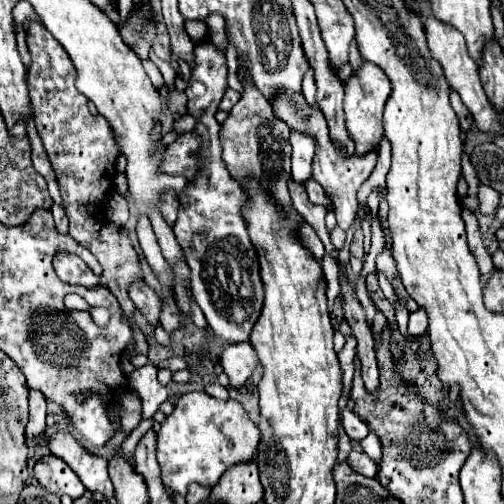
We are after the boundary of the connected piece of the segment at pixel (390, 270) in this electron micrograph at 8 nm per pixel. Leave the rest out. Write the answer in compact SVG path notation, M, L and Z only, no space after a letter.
M385 247L385 251L381 251L377 255L377 271L385 273L385 277L389 281L393 281L395 277L399 277L399 271L395 267L395 259L393 259L393 251L389 247Z

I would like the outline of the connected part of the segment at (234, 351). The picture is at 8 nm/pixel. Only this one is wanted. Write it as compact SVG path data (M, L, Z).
M247 339L243 343L231 343L221 355L221 365L231 379L231 385L239 387L255 371L255 367L259 365L259 357L255 355L255 347L251 347L251 341Z

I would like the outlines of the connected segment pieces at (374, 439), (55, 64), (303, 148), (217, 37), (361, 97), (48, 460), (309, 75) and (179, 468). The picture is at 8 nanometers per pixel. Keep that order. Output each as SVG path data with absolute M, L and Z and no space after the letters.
M369 431L369 435L361 441L361 447L363 447L363 451L377 463L377 467L381 467L383 447L381 447L381 443L379 443L379 437L377 437L373 431Z
M29 19L27 23L27 49L31 55L29 93L35 113L33 121L57 175L63 207L69 217L69 235L97 257L103 273L95 275L81 261L81 257L73 253L57 253L53 259L53 267L59 279L63 279L65 283L83 287L107 287L117 297L123 313L131 319L135 317L137 307L129 299L129 287L133 285L133 281L143 279L141 263L127 229L123 225L111 223L105 215L105 209L109 205L107 195L113 187L111 173L115 173L115 161L119 157L115 135L103 117L93 117L89 113L89 99L75 87L75 67L67 51L37 19Z
M291 129L291 175L295 183L305 185L311 179L311 167L313 167L313 155L315 155L315 137L307 135L303 131Z
M209 15L205 19L209 27L209 43L213 43L219 51L227 51L227 37L225 37L225 19L221 15Z
M363 61L359 71L353 71L351 79L345 83L345 117L347 129L355 141L355 155L367 155L383 139L383 107L391 93L391 83L387 75L369 61Z
M53 455L41 457L35 463L35 477L47 491L51 491L59 497L69 495L71 499L77 499L85 493L81 479L71 471L71 467L67 463L63 463L63 459L53 457Z
M309 67L309 71L307 71L305 77L303 77L303 95L305 95L307 103L309 103L313 109L319 109L319 105L317 105L317 101L315 101L315 81L313 81L313 71L311 71L311 67Z
M205 391L185 393L175 405L173 413L161 423L161 431L157 433L157 461L161 465L161 477L165 487L169 487L177 495L187 495L191 483L199 483L203 487L213 487L219 483L221 475L231 469L231 465L247 463L255 459L255 451L259 447L259 427L249 419L249 413L239 401L215 399Z

